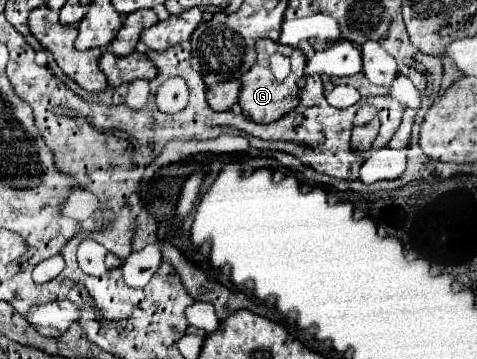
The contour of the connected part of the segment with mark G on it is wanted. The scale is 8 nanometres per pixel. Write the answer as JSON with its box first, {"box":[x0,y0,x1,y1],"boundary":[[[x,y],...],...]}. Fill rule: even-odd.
{"box":[240,40,306,124],"boundary":[[[258,40],[256,42],[256,50],[258,50],[258,60],[256,64],[242,76],[242,92],[240,92],[240,106],[242,110],[250,116],[250,120],[258,122],[258,124],[270,124],[280,120],[286,112],[294,110],[300,102],[298,94],[300,94],[300,86],[298,80],[304,76],[304,66],[306,66],[306,56],[302,50],[282,45],[272,40]],[[280,53],[289,59],[292,56],[292,67],[290,76],[284,82],[278,82],[272,72],[270,72],[270,56]]]}

